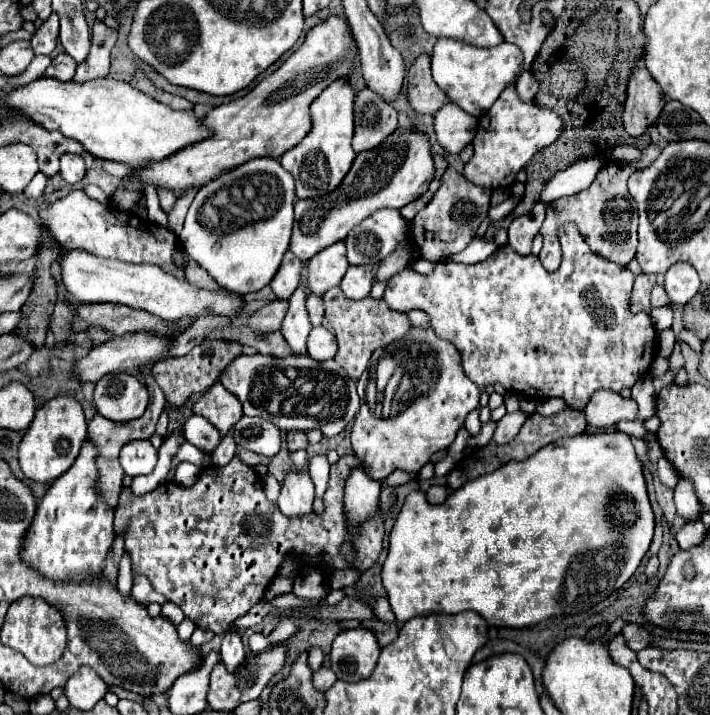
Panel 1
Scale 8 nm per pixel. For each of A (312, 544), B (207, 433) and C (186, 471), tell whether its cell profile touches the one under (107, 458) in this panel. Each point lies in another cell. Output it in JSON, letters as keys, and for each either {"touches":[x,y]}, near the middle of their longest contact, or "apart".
{"A":{"touches":[118,497]},"B":"apart","C":"apart"}

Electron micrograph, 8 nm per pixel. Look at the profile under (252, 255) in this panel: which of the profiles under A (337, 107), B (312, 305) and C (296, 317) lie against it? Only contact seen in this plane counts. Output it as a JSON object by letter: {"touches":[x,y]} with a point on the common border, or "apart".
{"A":{"touches":[292,175]},"B":"apart","C":"apart"}

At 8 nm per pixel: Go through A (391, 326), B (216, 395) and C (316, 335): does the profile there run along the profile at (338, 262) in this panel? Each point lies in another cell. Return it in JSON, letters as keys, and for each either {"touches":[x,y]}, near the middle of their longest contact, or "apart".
{"A":{"touches":[329,289]},"B":"apart","C":"apart"}

